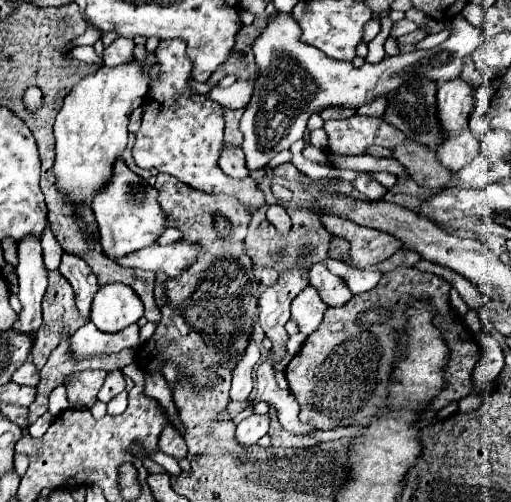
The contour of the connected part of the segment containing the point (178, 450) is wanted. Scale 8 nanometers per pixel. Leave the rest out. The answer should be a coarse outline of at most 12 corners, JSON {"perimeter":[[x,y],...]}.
{"perimeter":[[172,425],[158,437],[158,449],[178,461],[186,457],[186,441]]}

